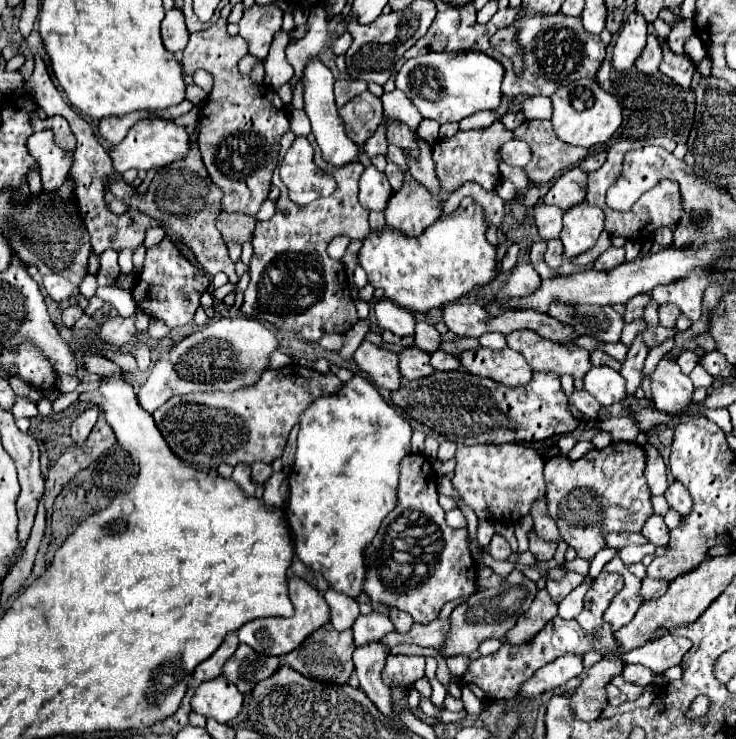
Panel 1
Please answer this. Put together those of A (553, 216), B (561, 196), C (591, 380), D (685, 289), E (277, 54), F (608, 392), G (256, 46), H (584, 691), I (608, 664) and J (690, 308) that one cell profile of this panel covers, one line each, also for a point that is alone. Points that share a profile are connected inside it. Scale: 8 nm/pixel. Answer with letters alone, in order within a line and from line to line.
A
B
C F
D J
E
G
H I

